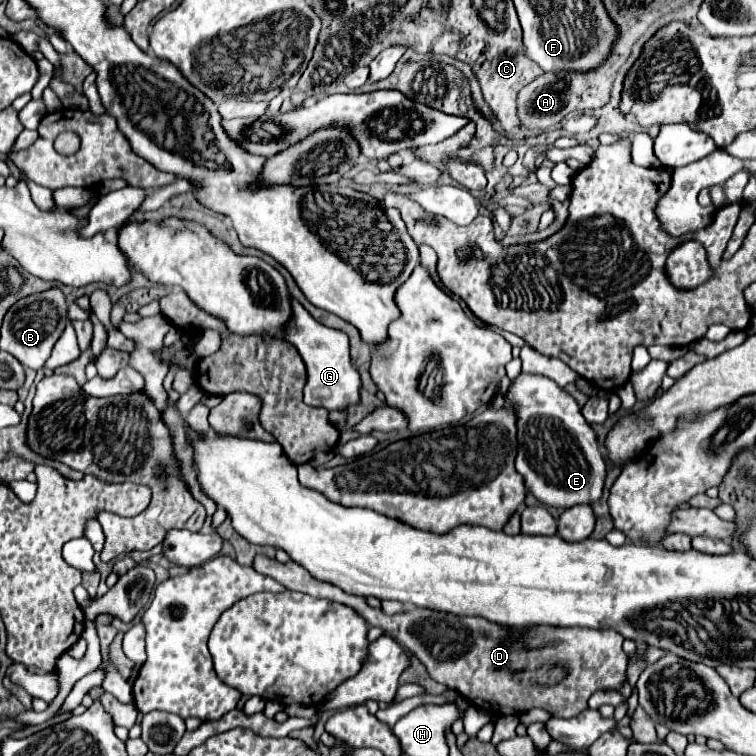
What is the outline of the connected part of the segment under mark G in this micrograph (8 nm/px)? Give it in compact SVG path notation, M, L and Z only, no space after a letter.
M290 299L292 317L284 325L284 339L292 343L308 369L308 383L304 387L304 403L312 407L324 407L328 411L346 409L352 403L360 401L360 375L350 363L348 353L348 335L336 329L328 329L318 323L296 299Z

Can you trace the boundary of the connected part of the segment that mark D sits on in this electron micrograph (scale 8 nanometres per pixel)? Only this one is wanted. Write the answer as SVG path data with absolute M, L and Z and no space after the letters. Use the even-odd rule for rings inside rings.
M258 555L254 559L254 569L258 573L264 573L264 575L272 577L280 585L284 585L286 589L350 605L370 625L384 629L400 645L404 645L412 655L416 655L426 665L426 669L428 669L428 673L430 673L430 677L434 681L444 683L450 689L456 689L474 707L480 707L480 709L484 709L486 713L490 713L494 717L504 717L504 715L514 715L514 713L520 715L524 711L530 711L532 707L542 707L542 709L554 713L554 717L566 717L566 719L576 717L580 711L584 711L588 707L586 701L594 691L598 691L598 689L618 689L626 681L628 655L622 651L624 637L618 635L616 631L588 631L584 627L524 627L518 637L510 637L508 627L500 627L498 623L488 623L486 619L480 619L480 617L458 617L458 615L448 615L448 613L442 613L442 611L420 609L420 607L414 607L414 609L408 609L404 613L396 613L396 615L390 617L382 609L370 607L364 597L348 595L348 593L340 591L340 587L336 587L332 583L314 579L312 575L308 575L308 571L304 567L300 567L294 561L288 561L286 565L282 565L276 559L268 559L264 555ZM552 667L562 667L566 671L562 683L534 685L534 683L524 683L518 677L520 671L530 671L532 673L532 671L540 671L540 669L546 671L546 669L552 669Z

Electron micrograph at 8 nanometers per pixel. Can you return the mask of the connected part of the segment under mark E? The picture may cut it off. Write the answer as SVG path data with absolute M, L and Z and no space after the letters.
M520 373L504 395L516 413L518 455L516 469L524 477L526 489L544 505L574 507L600 499L606 477L606 463L598 451L596 435L570 397L552 379L542 375Z

